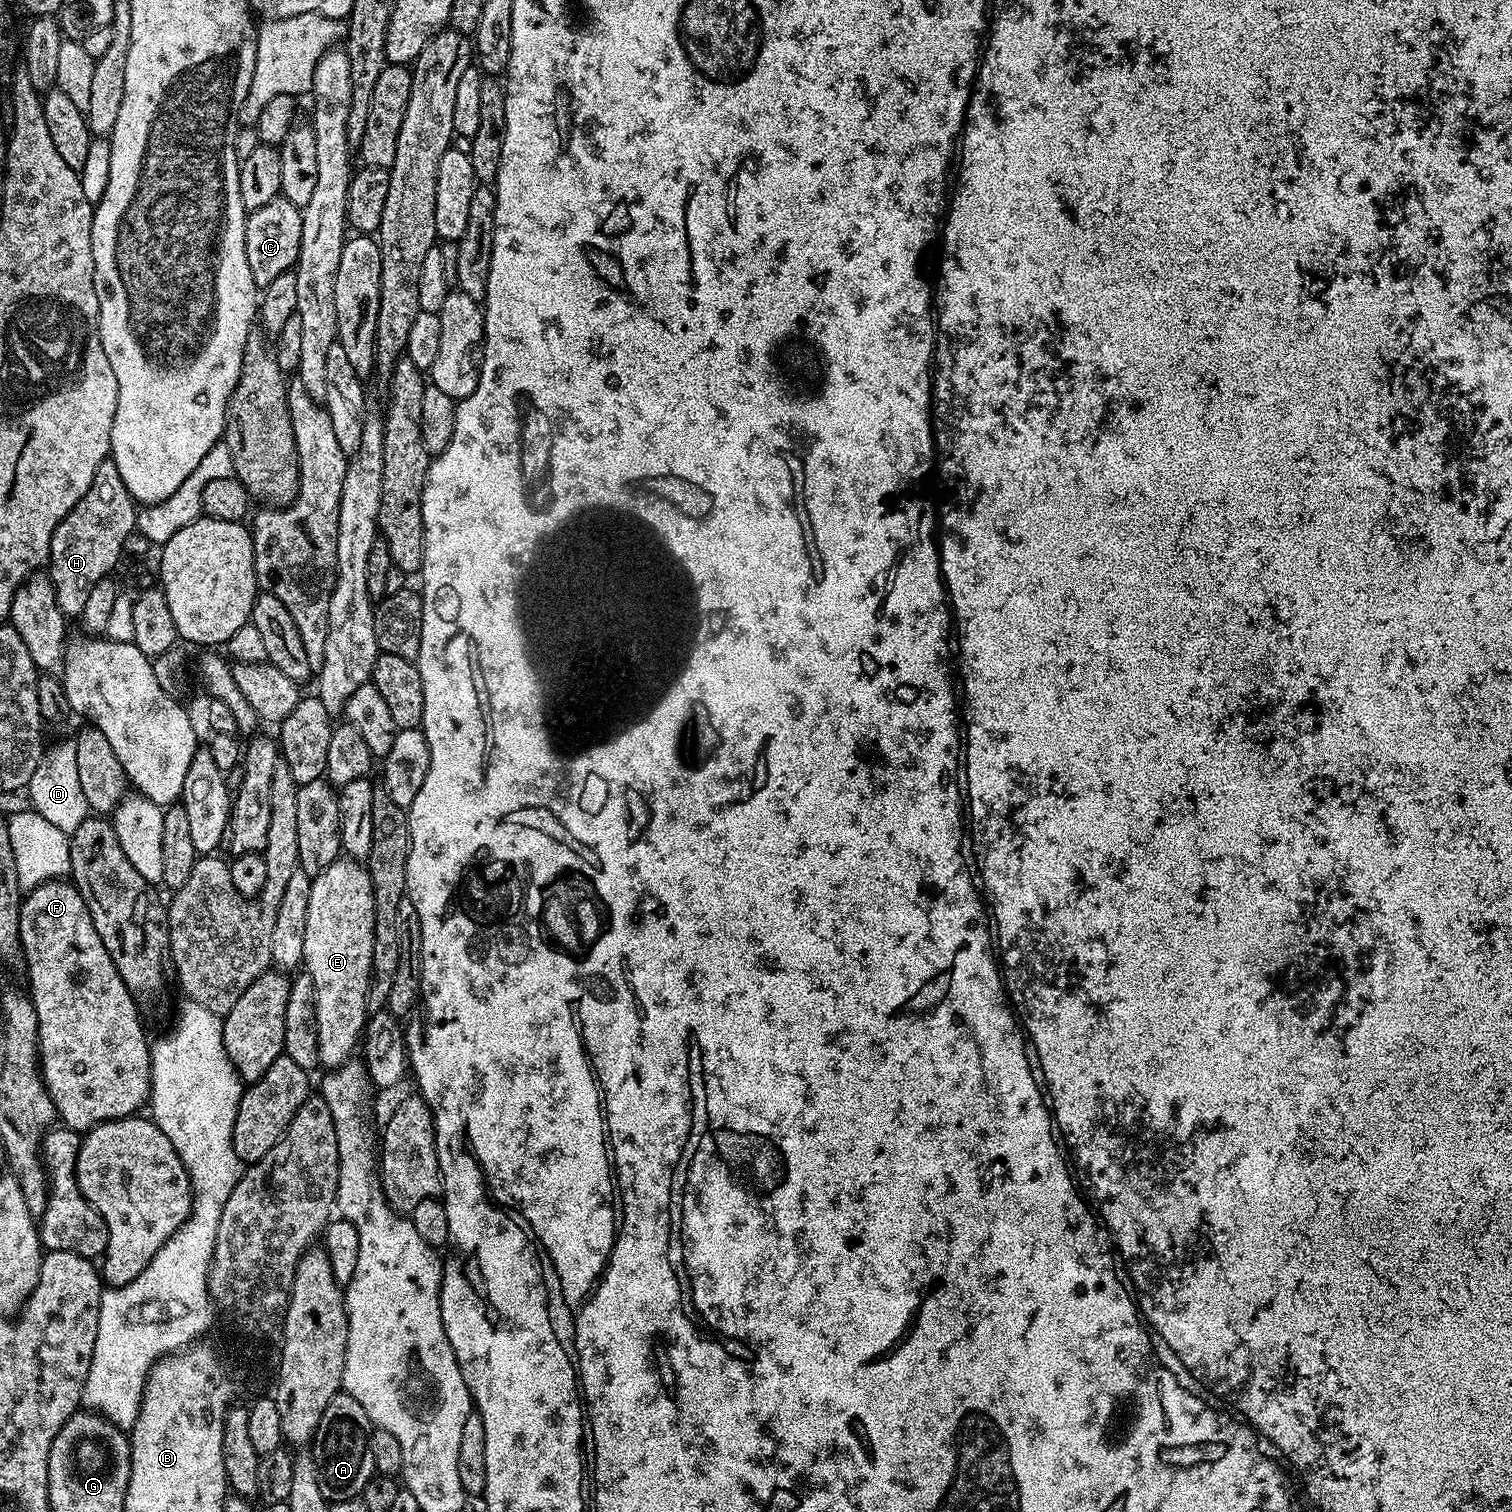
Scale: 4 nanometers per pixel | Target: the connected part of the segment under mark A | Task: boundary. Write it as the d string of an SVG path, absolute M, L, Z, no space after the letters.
M341 1390L334 1394L334 1398L330 1398L326 1410L322 1410L322 1418L310 1445L318 1470L318 1487L322 1490L322 1498L332 1504L355 1500L363 1493L366 1482L377 1475L374 1454L370 1454L373 1427L366 1410L362 1410L362 1406L358 1406L358 1402L354 1402L348 1392Z

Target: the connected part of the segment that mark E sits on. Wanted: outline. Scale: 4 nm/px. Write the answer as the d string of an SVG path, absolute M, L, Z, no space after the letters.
M351 858L336 860L322 874L312 877L310 910L306 910L306 946L303 971L314 978L318 1058L325 1069L337 1068L357 1051L368 1011L368 983L372 977L370 954L374 954L374 894L367 867Z

